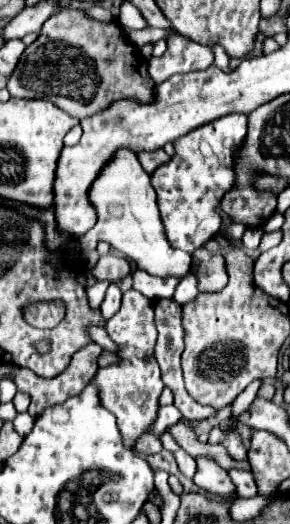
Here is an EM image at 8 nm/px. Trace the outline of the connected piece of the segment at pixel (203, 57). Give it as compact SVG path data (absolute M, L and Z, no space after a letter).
M174 29L170 33L168 51L162 57L152 57L148 61L148 71L156 85L166 81L170 75L208 69L214 63L214 55L208 47L178 35Z

